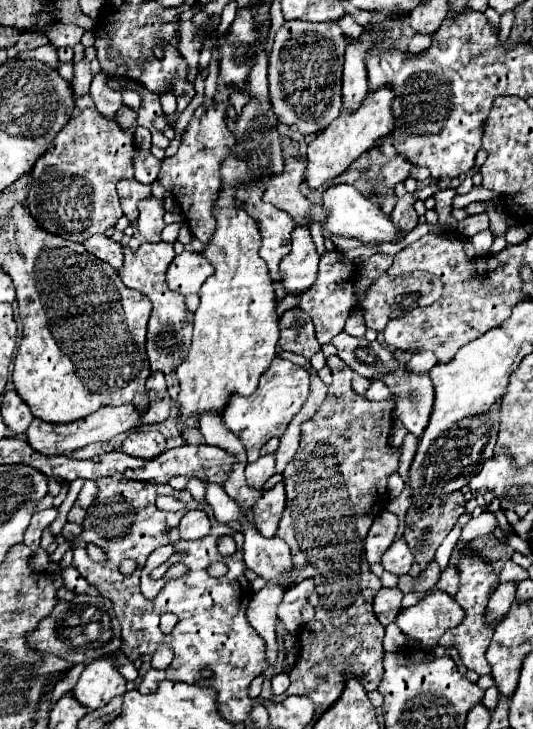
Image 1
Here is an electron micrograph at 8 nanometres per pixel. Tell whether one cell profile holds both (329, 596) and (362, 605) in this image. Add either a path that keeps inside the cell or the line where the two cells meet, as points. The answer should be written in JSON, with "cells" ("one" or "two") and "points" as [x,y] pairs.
{"cells":"one","points":[[348,598]]}

